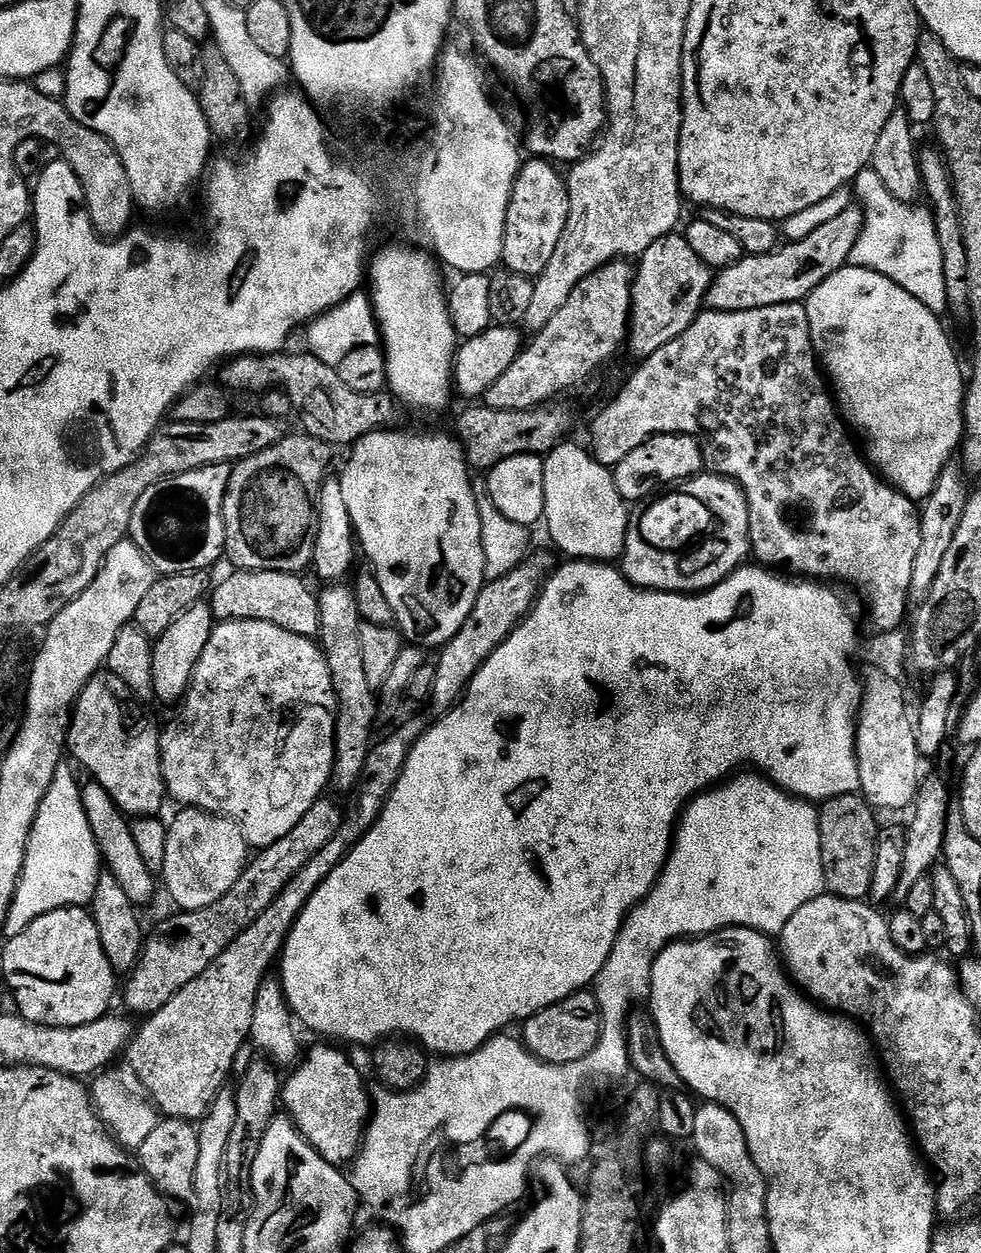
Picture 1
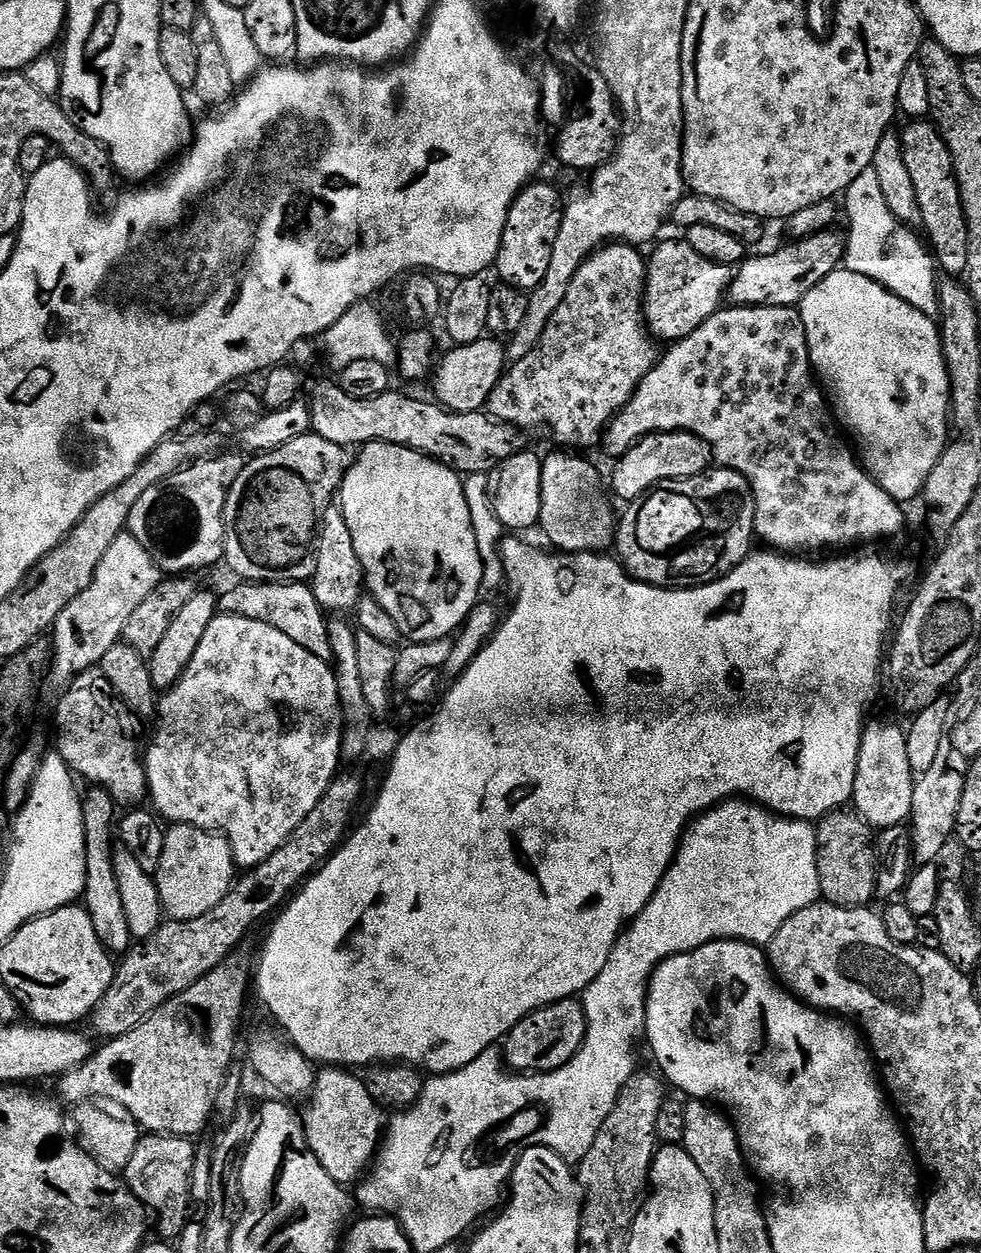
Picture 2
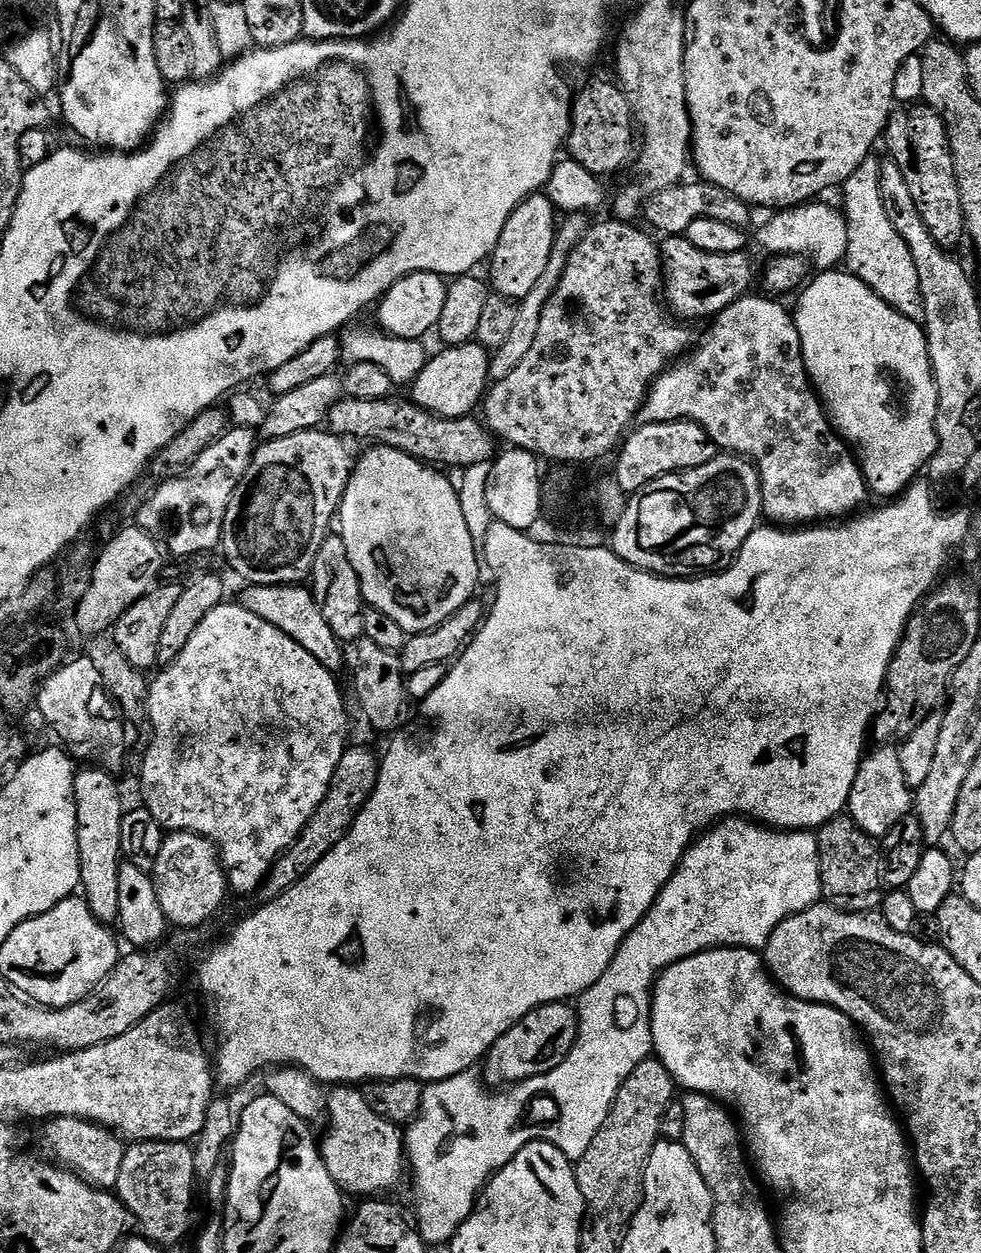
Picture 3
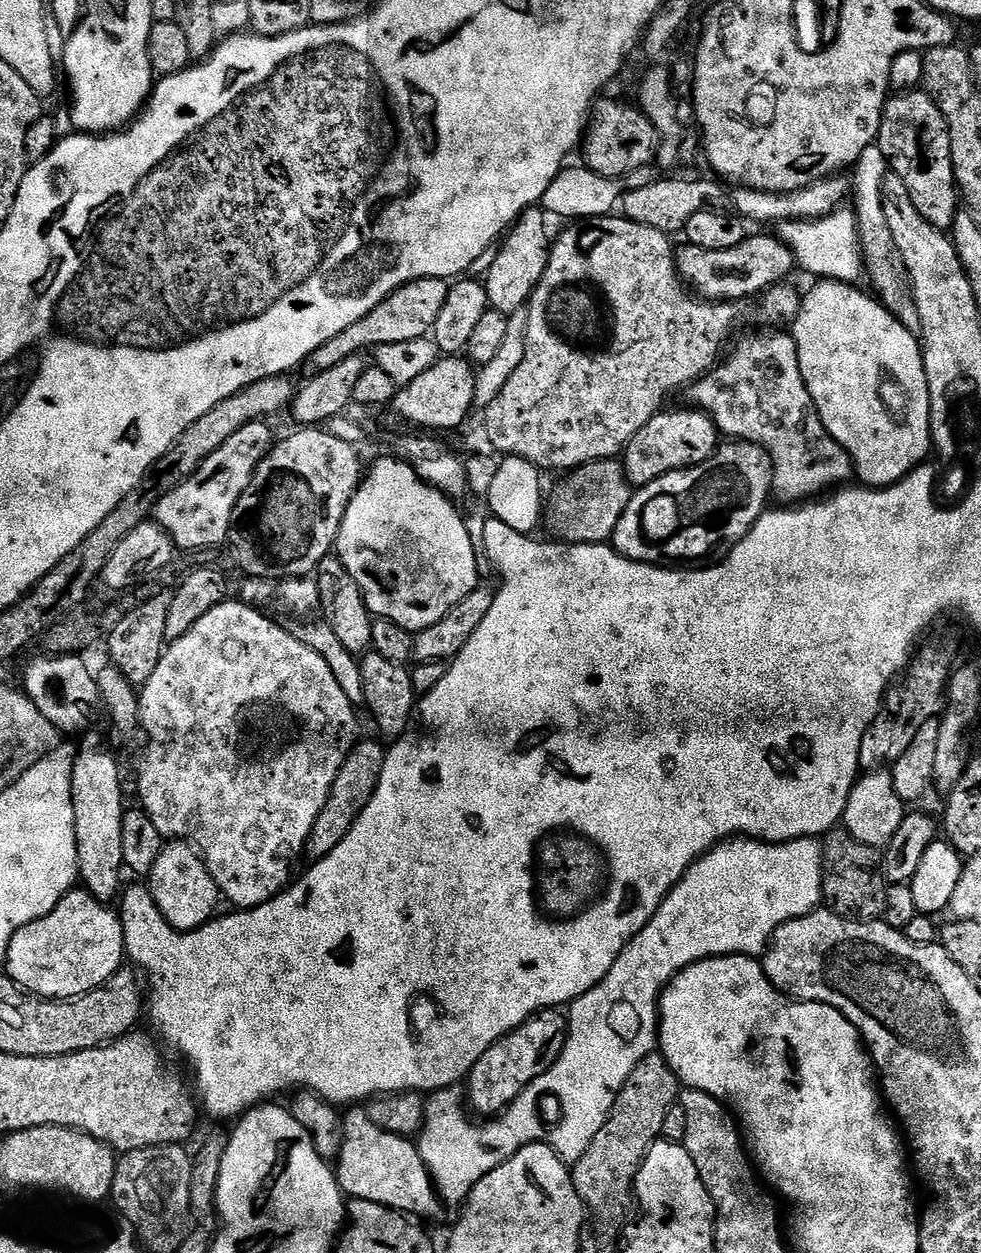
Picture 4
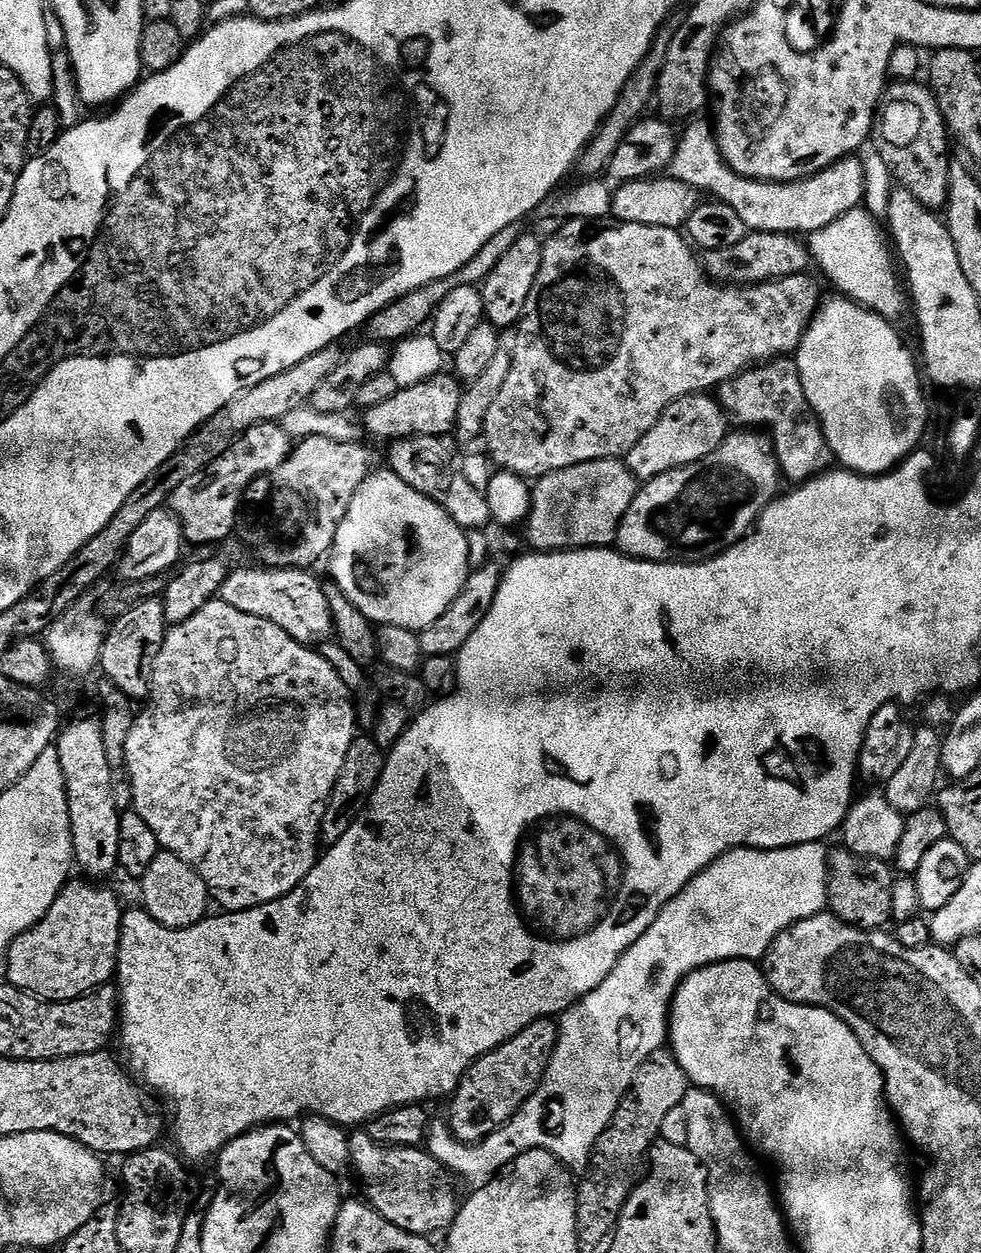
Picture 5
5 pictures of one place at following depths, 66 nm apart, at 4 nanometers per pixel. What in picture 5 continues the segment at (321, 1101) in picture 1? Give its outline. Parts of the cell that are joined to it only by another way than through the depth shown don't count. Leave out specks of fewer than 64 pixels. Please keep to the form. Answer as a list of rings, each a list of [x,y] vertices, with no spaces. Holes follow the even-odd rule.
[[[367,1131],[351,1133],[352,1168],[364,1179],[368,1187],[367,1203],[394,1226],[415,1236],[435,1237],[435,1232],[447,1233],[456,1222],[462,1207],[461,1197],[456,1197],[456,1184],[451,1172],[444,1168],[432,1153],[419,1148],[387,1148],[374,1142]]]

